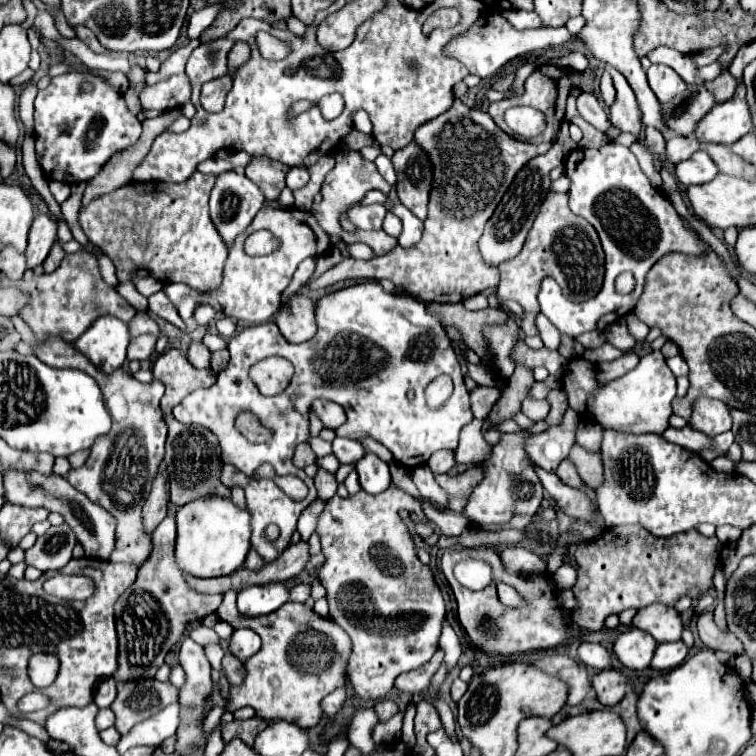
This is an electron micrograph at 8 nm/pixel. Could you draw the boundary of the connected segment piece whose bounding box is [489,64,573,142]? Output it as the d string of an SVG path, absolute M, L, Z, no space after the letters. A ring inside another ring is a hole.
M545 64L545 66L539 66L527 80L525 80L525 94L519 96L519 98L509 98L509 100L501 100L501 102L491 102L489 106L489 116L493 118L493 122L505 130L505 110L513 108L513 106L531 106L535 110L543 110L543 116L545 116L545 132L539 134L537 138L525 138L527 142L547 142L547 140L555 140L555 134L559 130L559 124L565 116L565 100L569 96L569 92L573 90L573 80L571 80L571 72L563 70L563 68L557 68L557 66L551 66L551 64ZM557 74L561 74L561 92L559 92L559 80L557 80Z

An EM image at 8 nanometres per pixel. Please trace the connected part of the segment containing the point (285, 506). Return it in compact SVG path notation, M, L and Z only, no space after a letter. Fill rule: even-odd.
M363 282L317 300L317 326L315 338L303 344L289 344L275 324L265 322L245 328L229 340L231 358L227 368L217 374L217 382L207 390L195 390L173 408L179 422L209 428L219 438L221 460L237 466L251 478L245 486L247 508L253 516L251 546L265 562L273 562L277 554L283 554L297 530L301 510L317 498L313 478L293 466L295 446L309 437L308 412L315 398L334 401L345 408L347 419L335 430L337 436L353 440L371 436L391 450L393 458L405 468L425 464L437 450L455 450L461 428L473 420L469 392L451 338L443 324L425 310L421 300L385 292L379 282ZM269 356L287 358L295 366L287 390L271 398L261 396L249 378L249 368ZM441 374L453 378L455 390L441 408L431 408L425 400L425 388ZM409 388L415 390L413 400L407 398ZM241 412L257 416L273 432L273 438L267 444L249 444L235 428L235 418ZM265 462L275 468L277 476L299 476L309 486L307 498L295 502L271 478L259 478L255 472ZM267 524L277 524L281 530L275 542L267 542L263 536Z

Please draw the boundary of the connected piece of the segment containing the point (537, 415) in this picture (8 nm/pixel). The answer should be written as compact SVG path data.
M525 398L525 402L523 402L521 410L523 410L523 414L527 414L531 420L539 422L539 420L543 420L543 418L549 414L551 406L549 406L549 402L547 402L547 400L533 400L533 398Z

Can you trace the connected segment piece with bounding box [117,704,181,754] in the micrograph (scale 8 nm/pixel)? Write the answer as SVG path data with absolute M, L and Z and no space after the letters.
M171 704L161 712L157 712L155 716L151 716L149 720L139 722L129 734L121 736L117 744L119 754L125 754L133 746L161 746L163 740L167 740L177 732L179 720L181 720L179 712L181 712L181 706Z

